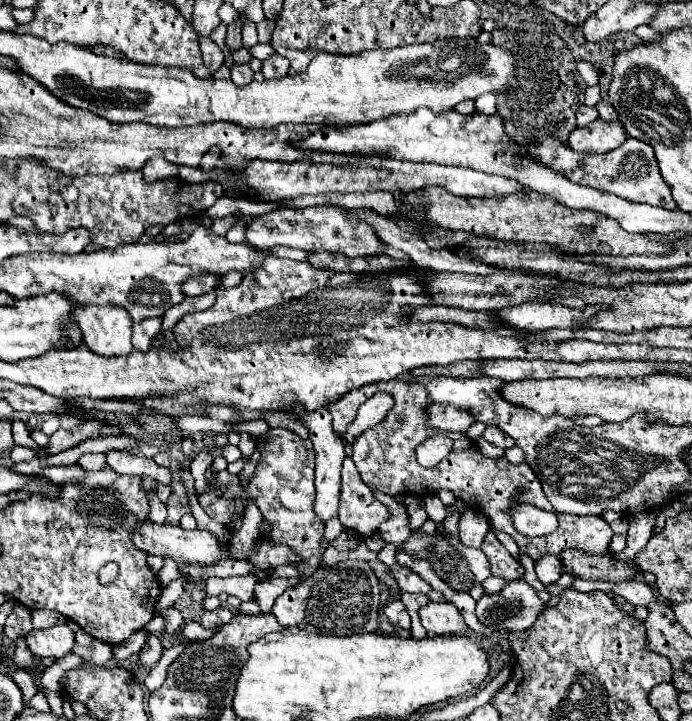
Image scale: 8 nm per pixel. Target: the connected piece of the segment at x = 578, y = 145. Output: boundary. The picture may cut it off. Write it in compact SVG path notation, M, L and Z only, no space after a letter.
M595 120L583 128L575 128L569 136L569 146L577 152L607 152L627 140L627 132L621 122Z

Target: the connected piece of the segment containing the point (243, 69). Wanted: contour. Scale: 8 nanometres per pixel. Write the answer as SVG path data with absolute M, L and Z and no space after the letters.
M233 64L233 66L231 66L231 80L233 80L237 86L249 84L249 82L253 80L253 70L249 68L249 64Z

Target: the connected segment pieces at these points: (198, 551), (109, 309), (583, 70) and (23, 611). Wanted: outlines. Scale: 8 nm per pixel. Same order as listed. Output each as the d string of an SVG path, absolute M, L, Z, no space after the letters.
M149 518L143 522L137 522L133 534L133 544L139 550L145 550L149 554L157 554L157 556L169 556L175 562L195 562L195 564L211 564L217 560L225 560L229 558L227 548L219 546L219 540L203 530L183 530L179 526L171 526L171 524L155 524Z
M77 304L71 314L73 322L77 322L83 332L83 340L93 352L103 356L121 356L133 350L133 320L125 308L113 304Z
M579 62L579 74L581 74L581 78L583 78L589 86L597 84L597 72L593 70L591 64L587 64L587 62Z
M19 604L19 612L11 612L5 622L5 636L11 640L17 640L17 638L23 638L25 634L29 634L29 630L31 630L29 608Z

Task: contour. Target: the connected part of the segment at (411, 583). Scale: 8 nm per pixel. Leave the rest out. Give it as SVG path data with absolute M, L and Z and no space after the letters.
M391 566L391 572L393 572L393 578L397 580L401 592L419 592L419 594L429 594L433 588L415 572L411 572L409 568L405 566Z

